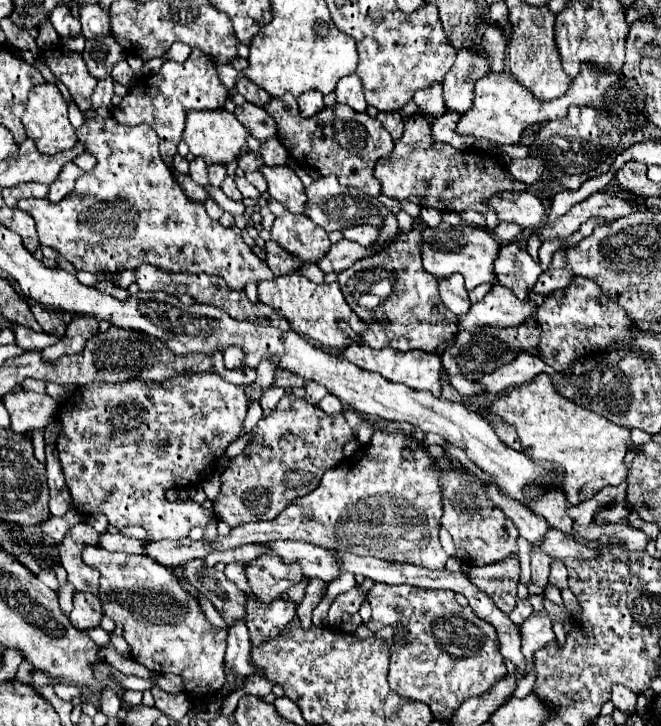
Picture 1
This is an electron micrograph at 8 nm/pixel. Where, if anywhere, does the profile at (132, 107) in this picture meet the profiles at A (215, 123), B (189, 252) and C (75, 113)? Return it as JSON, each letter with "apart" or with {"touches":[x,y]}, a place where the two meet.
{"A":{"touches":[195,109]},"B":{"touches":[152,130]},"C":"apart"}

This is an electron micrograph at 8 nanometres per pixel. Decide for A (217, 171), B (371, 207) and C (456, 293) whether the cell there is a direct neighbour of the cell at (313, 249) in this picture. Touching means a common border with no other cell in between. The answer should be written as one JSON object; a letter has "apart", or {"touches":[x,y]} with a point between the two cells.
{"A":"apart","B":{"touches":[315,223]},"C":"apart"}

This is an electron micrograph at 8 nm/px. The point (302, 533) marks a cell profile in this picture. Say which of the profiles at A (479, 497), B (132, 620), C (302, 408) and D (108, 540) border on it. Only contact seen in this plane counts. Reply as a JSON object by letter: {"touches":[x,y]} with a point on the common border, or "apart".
{"A":{"touches":[439,489]},"B":{"touches":[157,562]},"C":{"touches":[271,519]},"D":{"touches":[144,545]}}

